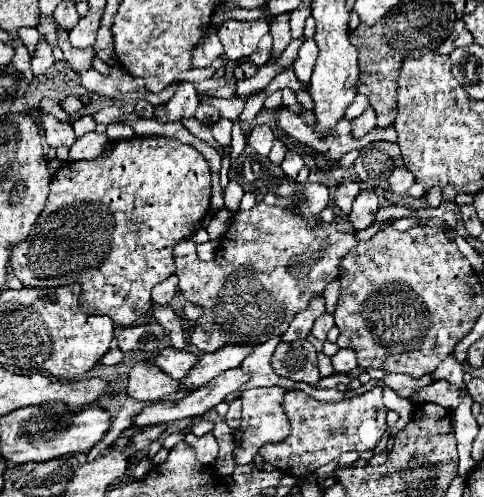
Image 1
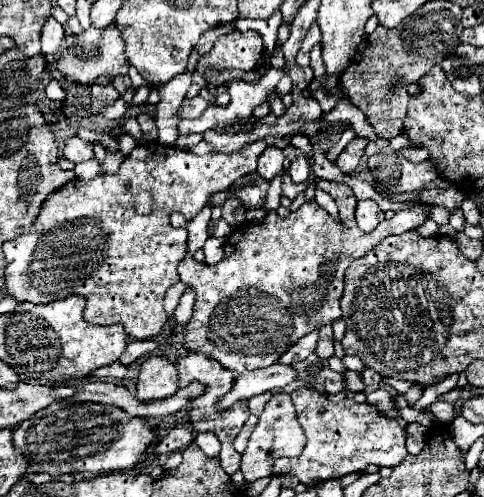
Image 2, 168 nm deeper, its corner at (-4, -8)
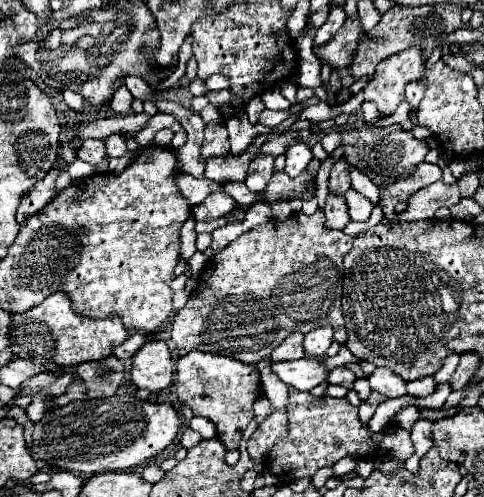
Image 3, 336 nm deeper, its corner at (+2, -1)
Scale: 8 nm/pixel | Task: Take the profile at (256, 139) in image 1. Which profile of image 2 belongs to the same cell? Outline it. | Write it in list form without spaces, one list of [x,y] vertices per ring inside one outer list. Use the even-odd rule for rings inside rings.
[[[266,148],[258,160],[258,174],[266,180],[278,176],[284,168],[284,154],[280,148]]]

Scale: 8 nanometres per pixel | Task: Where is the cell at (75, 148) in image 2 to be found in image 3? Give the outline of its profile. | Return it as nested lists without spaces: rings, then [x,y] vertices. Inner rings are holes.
[[[86,139],[86,141],[82,141],[82,145],[80,145],[80,149],[76,151],[76,155],[78,155],[78,159],[82,159],[82,161],[88,161],[88,163],[92,163],[92,165],[98,165],[98,163],[106,157],[104,141],[100,141],[100,139]]]

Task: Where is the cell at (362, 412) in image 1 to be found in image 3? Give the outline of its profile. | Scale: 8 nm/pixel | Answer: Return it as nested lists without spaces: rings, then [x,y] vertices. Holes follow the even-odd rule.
[[[290,387],[288,401],[288,419],[290,431],[288,437],[278,441],[268,453],[266,469],[278,475],[282,481],[292,481],[300,477],[312,477],[322,467],[332,467],[344,457],[368,457],[368,455],[386,455],[392,459],[406,461],[414,447],[410,433],[398,425],[388,425],[380,433],[372,433],[368,425],[358,419],[358,407],[350,405],[346,397],[334,399],[330,395],[314,397],[308,391],[298,391]]]

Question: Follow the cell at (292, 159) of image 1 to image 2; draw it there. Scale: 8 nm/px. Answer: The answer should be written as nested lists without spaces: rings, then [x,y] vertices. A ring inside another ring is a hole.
[[[304,154],[296,156],[292,162],[290,162],[290,176],[292,176],[292,182],[304,182],[310,174],[310,164],[308,164],[308,158]]]

